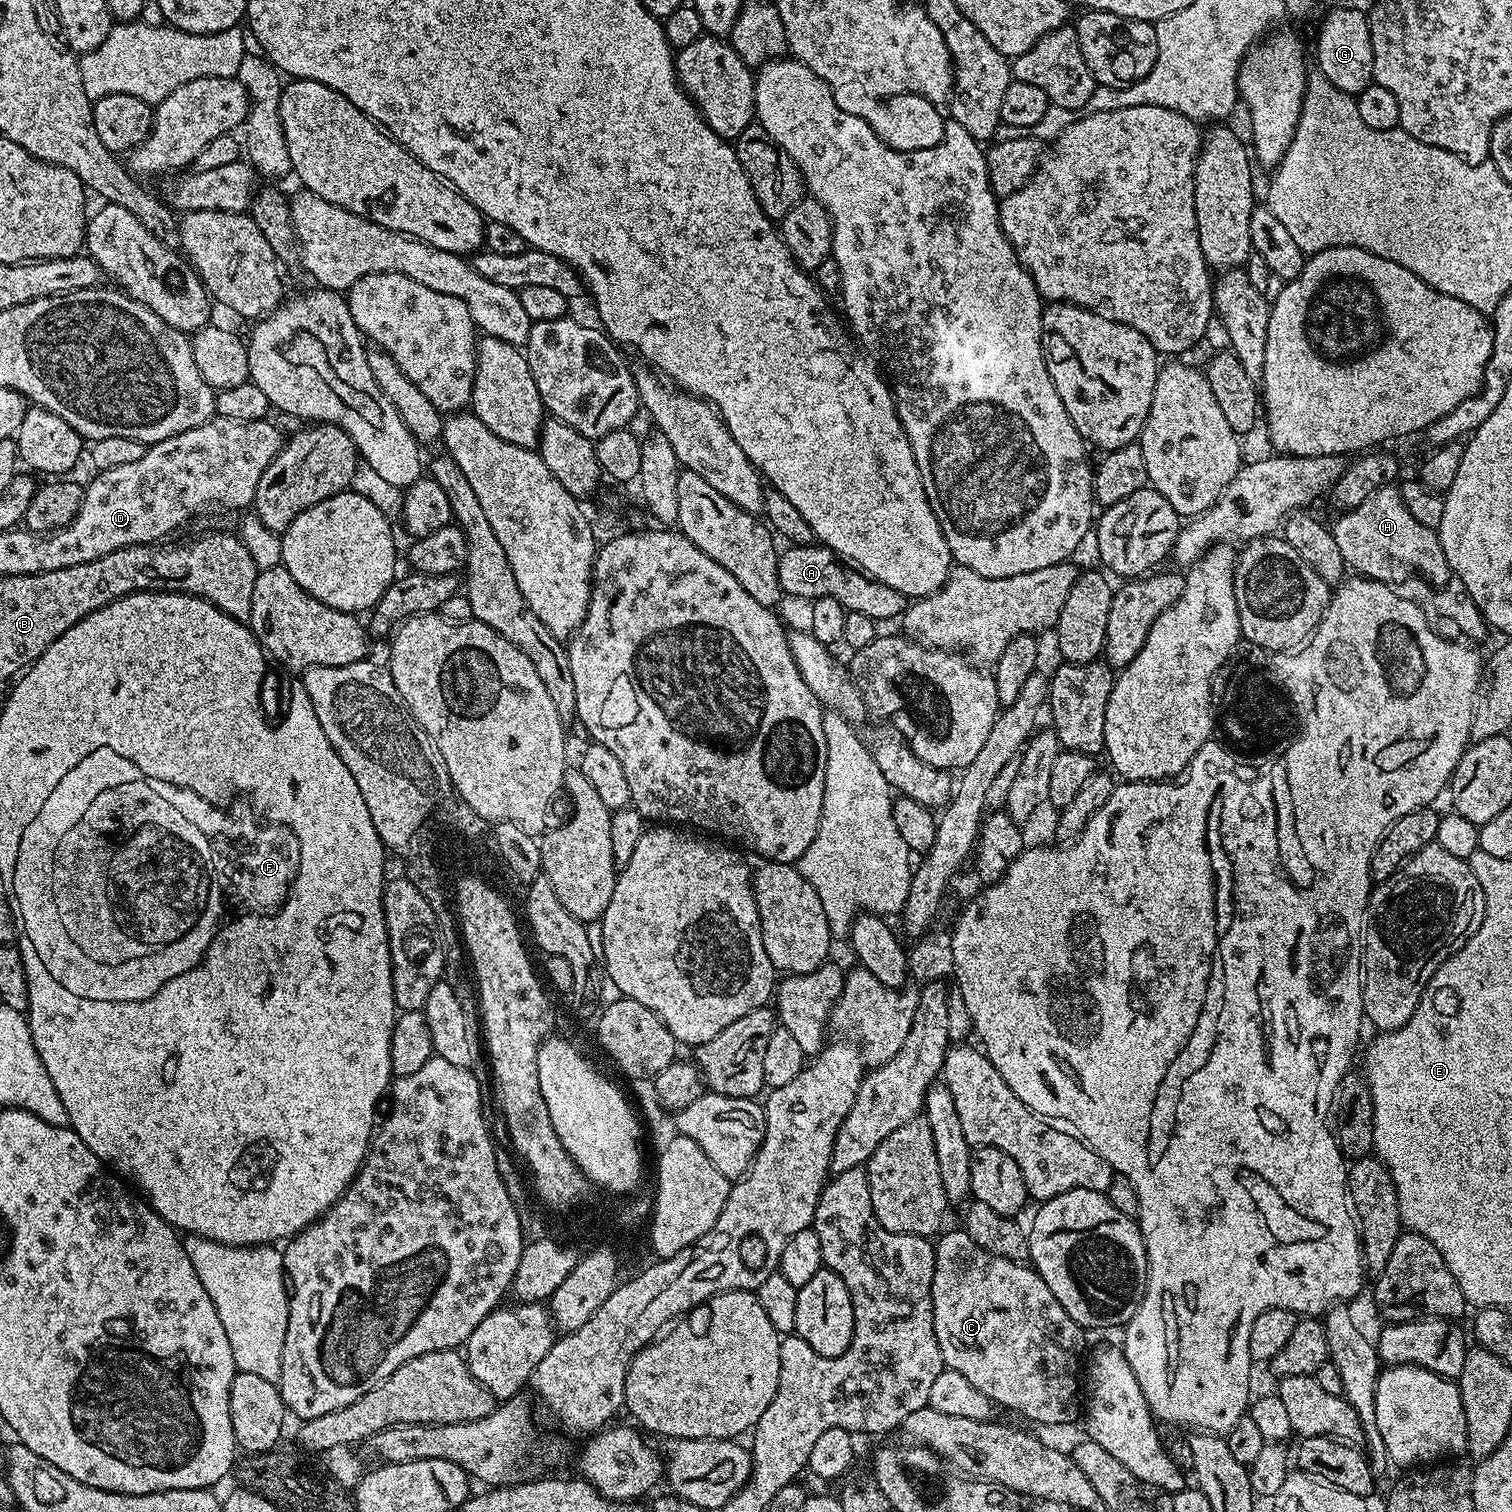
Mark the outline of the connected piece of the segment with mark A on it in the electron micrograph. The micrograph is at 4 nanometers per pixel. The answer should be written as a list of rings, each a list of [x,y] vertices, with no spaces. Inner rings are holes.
[[[819,542],[786,548],[785,552],[783,549],[779,553],[778,562],[778,582],[785,597],[797,596],[805,602],[818,598],[834,598],[834,602],[842,605],[845,612],[861,612],[877,622],[892,620],[895,616],[896,619],[903,617],[906,611],[906,597],[901,592],[841,562],[832,549],[825,548]]]

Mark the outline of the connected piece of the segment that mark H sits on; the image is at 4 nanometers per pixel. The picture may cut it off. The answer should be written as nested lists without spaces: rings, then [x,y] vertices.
[[[1399,487],[1378,490],[1378,494],[1366,498],[1362,506],[1340,514],[1336,521],[1331,521],[1330,527],[1345,565],[1353,573],[1387,584],[1409,598],[1425,596],[1427,611],[1433,617],[1441,616],[1457,632],[1453,633],[1465,641],[1476,642],[1472,640],[1480,640],[1490,632],[1488,621],[1478,610],[1474,598],[1470,598],[1462,578],[1452,575],[1437,529],[1422,526],[1418,518],[1406,510]]]

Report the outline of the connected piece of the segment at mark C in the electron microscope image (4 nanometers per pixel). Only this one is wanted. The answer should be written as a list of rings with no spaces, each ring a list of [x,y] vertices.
[[[962,1230],[947,1232],[945,1231],[934,1244],[936,1257],[934,1258],[934,1282],[932,1283],[934,1334],[938,1338],[938,1346],[942,1350],[945,1365],[958,1370],[958,1374],[964,1375],[976,1389],[982,1390],[982,1394],[986,1394],[986,1398],[990,1398],[993,1405],[1000,1407],[1001,1404],[1002,1407],[1010,1408],[1018,1415],[1033,1420],[1036,1424],[1068,1424],[1076,1415],[1079,1417],[1082,1412],[1082,1354],[1080,1358],[1080,1347],[1084,1344],[1085,1336],[1080,1325],[1074,1322],[1074,1318],[1070,1318],[1070,1314],[1066,1314],[1066,1310],[1062,1310],[1058,1298],[1054,1298],[1054,1294],[1050,1294],[1050,1286],[1046,1286],[1046,1282],[1037,1274],[1035,1268],[1019,1260],[998,1258],[994,1254],[982,1250]]]

